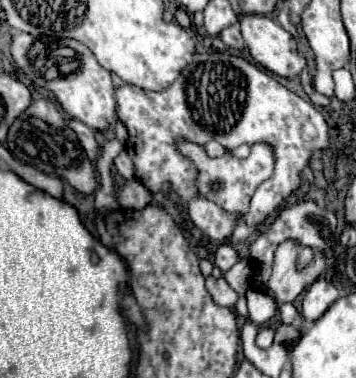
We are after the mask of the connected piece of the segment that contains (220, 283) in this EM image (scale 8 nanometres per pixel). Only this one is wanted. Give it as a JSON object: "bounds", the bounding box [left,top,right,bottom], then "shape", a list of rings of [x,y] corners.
{"bounds":[206,276,240,308],"shape":[[[208,276],[208,278],[206,278],[206,290],[210,292],[212,300],[214,300],[218,306],[226,306],[226,308],[234,308],[236,300],[240,298],[240,294],[238,294],[236,290],[232,290],[230,284],[228,284],[224,278]]]}

